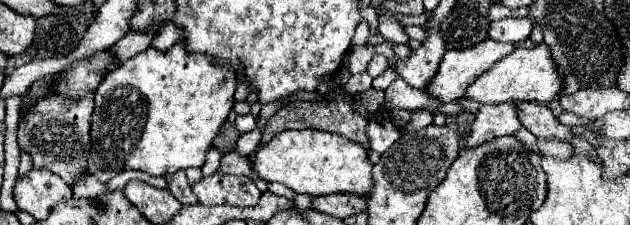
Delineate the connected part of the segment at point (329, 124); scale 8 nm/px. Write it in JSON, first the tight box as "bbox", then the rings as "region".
{"bbox":[261,97,369,149],"region":[[[339,97],[339,99],[331,99],[331,101],[321,101],[321,103],[309,103],[309,101],[295,101],[287,107],[283,107],[281,111],[277,111],[273,117],[269,117],[263,125],[261,125],[261,143],[267,143],[273,139],[273,135],[277,135],[283,129],[321,129],[321,131],[331,131],[337,133],[341,137],[347,137],[349,141],[359,143],[363,149],[369,149],[369,137],[367,137],[367,127],[369,127],[369,119],[363,117],[361,113],[353,111],[353,103],[347,97]]]}

